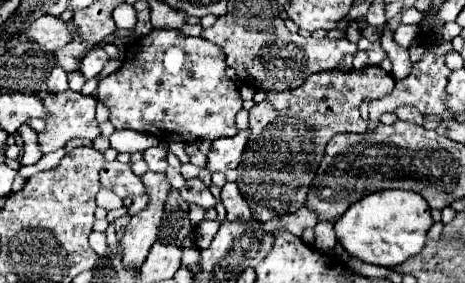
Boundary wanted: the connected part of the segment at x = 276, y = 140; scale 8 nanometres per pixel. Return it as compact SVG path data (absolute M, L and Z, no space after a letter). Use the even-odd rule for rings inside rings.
M380 66L362 70L332 70L310 76L300 88L268 92L268 98L250 110L250 142L238 166L238 186L252 214L260 222L280 218L304 206L312 176L324 156L328 140L344 132L366 132L368 122L360 118L358 106L366 98L382 98L394 90L394 78ZM274 184L288 184L300 190L270 190ZM266 186L266 188L254 188Z

